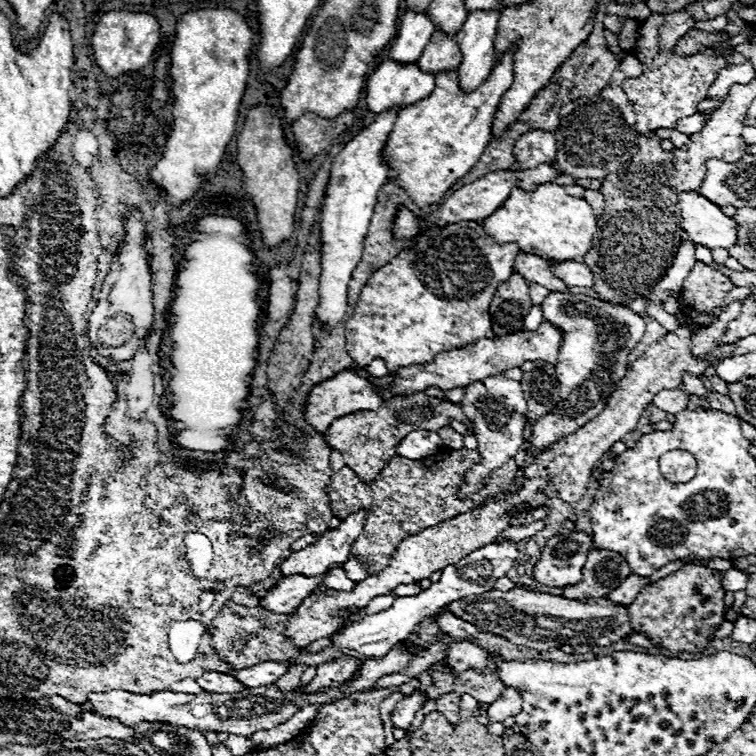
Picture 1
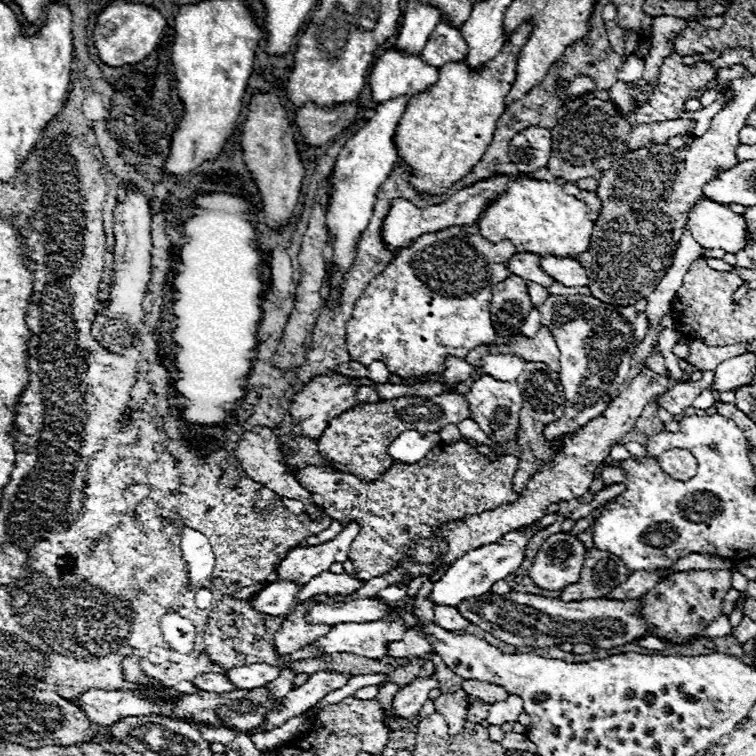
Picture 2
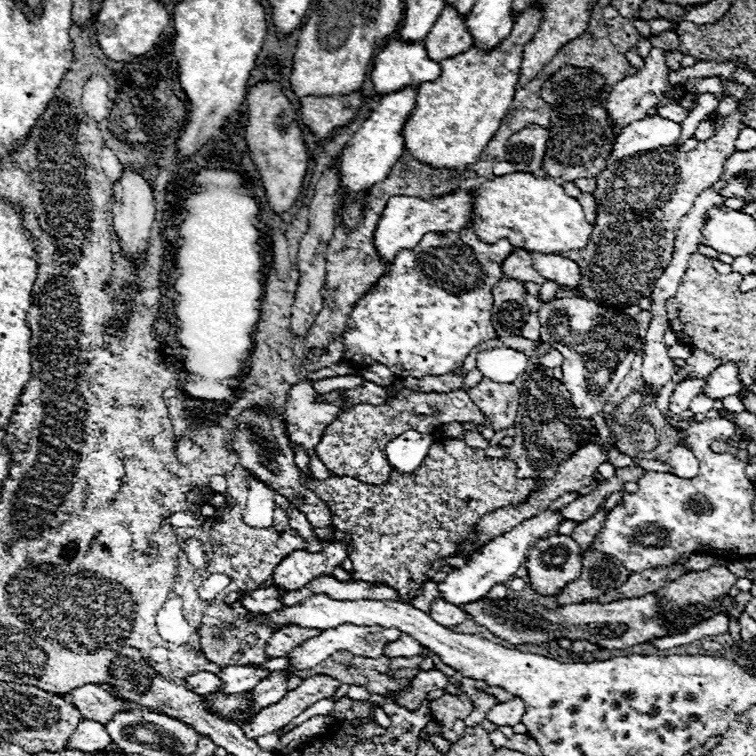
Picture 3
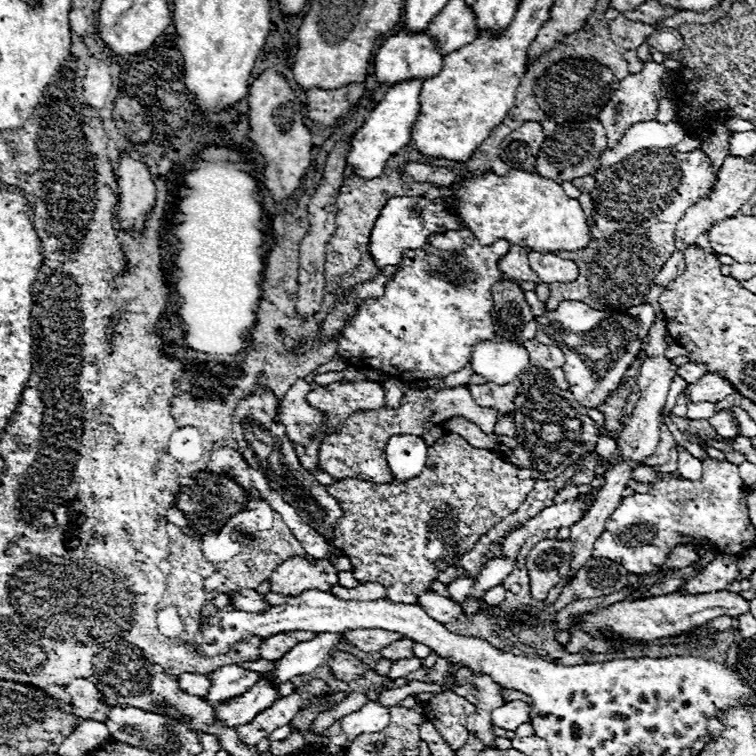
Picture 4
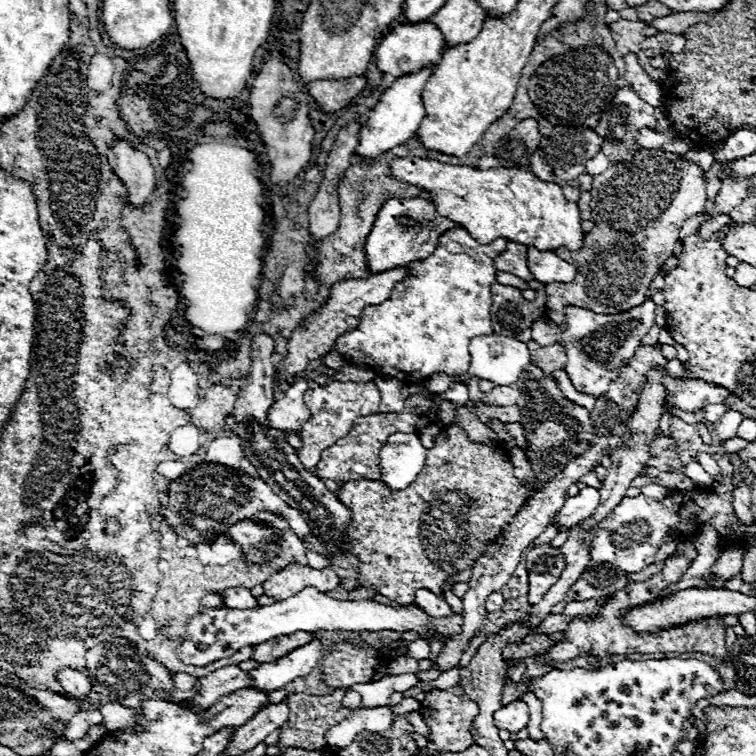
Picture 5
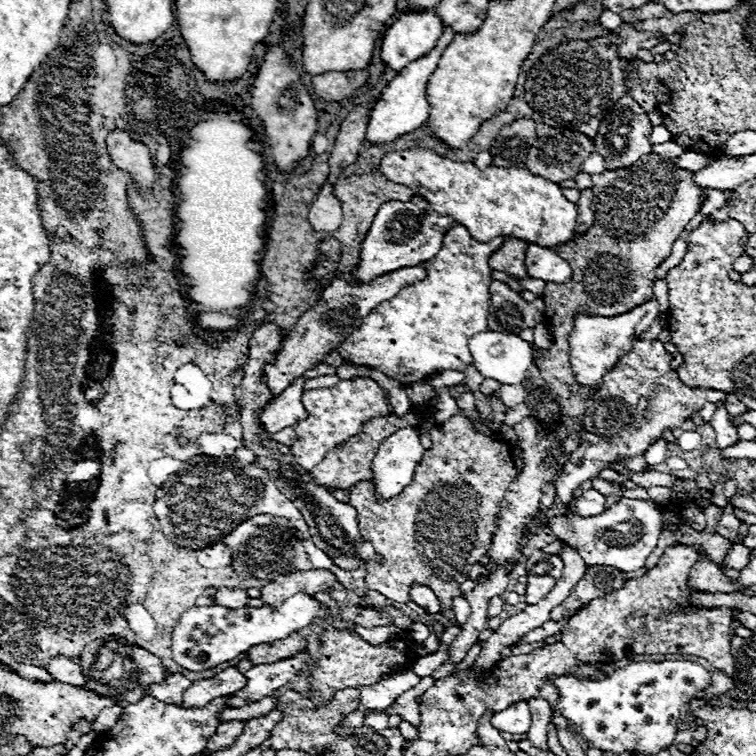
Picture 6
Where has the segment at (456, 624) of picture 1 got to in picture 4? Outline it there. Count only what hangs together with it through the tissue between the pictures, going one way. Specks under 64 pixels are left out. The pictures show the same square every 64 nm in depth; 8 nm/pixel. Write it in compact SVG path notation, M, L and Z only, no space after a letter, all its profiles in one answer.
M424 592L418 596L418 604L436 620L440 620L442 624L448 624L452 620L458 620L464 616L464 610L460 604L444 598L444 596L438 596L438 594L432 594L432 592Z

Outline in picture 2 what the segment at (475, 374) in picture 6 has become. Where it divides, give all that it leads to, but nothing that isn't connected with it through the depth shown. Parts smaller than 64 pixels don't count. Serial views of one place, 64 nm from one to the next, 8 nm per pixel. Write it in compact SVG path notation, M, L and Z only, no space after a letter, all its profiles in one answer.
M484 374L470 386L466 400L468 400L468 408L472 412L472 420L480 426L480 430L490 440L496 442L496 444L488 446L488 448L492 448L492 452L486 454L486 458L490 458L490 460L502 458L504 456L502 448L506 448L508 444L516 444L516 440L518 440L520 408L522 408L522 392L520 392L518 384L516 382L502 382L502 380L496 380L492 376Z

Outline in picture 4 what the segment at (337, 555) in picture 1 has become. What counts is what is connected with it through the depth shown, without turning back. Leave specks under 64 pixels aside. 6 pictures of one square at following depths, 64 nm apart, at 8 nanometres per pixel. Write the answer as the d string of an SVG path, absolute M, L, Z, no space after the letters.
M292 556L280 566L276 566L276 570L268 580L270 580L270 592L294 596L308 588L328 592L330 586L338 582L338 576L334 564L328 558L312 562L310 558Z

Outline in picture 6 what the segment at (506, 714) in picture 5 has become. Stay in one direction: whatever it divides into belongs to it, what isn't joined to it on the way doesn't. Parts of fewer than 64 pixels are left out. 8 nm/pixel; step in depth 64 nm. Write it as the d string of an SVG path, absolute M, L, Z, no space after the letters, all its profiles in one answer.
M516 702L492 716L492 726L496 726L500 732L510 732L510 734L528 732L530 722L532 722L532 716L526 702Z

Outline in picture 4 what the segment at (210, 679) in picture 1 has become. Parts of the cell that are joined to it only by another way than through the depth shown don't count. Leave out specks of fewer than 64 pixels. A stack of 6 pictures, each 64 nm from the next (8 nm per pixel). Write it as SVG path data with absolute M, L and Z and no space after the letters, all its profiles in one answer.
M182 674L178 678L178 684L184 692L188 694L196 694L196 696L206 696L208 694L208 688L212 686L212 680L208 678L208 674Z

